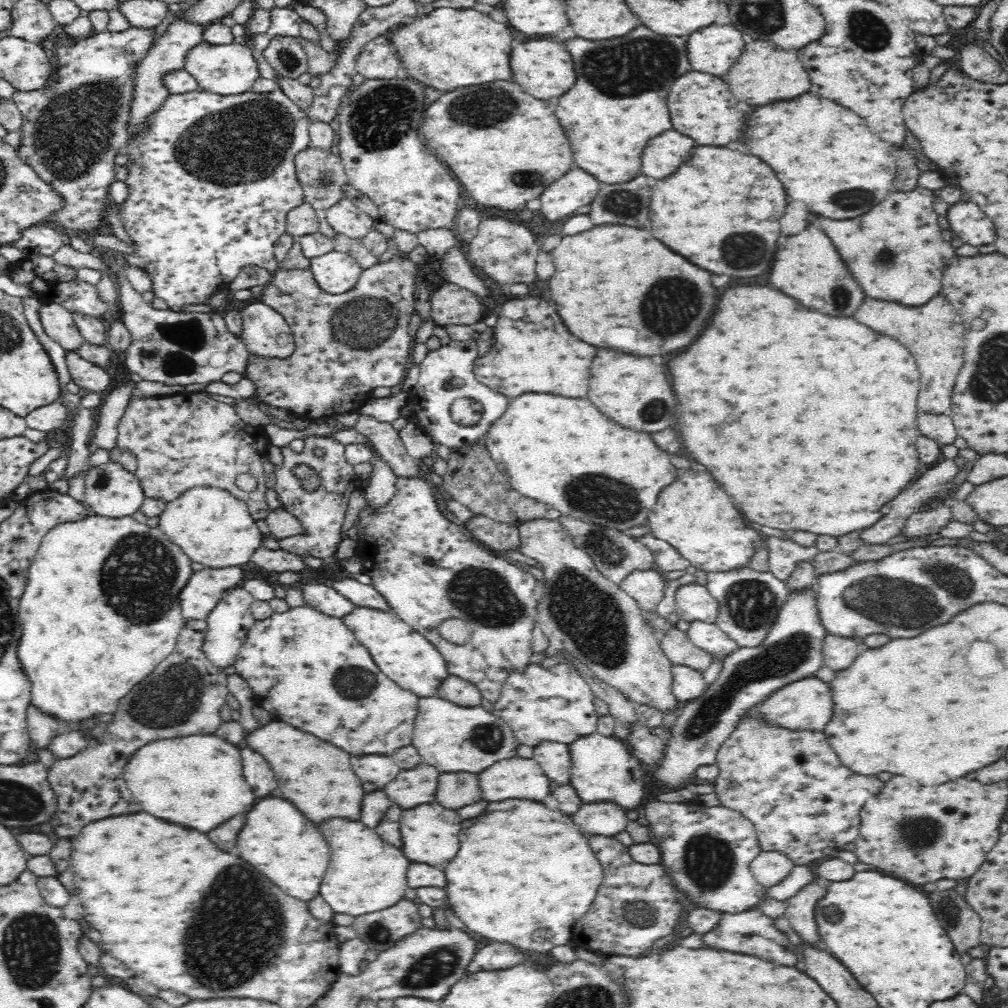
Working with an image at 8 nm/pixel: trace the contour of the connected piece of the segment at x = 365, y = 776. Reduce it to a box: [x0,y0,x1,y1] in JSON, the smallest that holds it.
[352,756,400,786]

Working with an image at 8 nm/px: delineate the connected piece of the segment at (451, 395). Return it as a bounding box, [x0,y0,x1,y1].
[407,340,510,449]

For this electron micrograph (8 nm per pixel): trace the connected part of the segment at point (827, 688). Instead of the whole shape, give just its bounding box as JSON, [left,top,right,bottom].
[758,676,834,731]

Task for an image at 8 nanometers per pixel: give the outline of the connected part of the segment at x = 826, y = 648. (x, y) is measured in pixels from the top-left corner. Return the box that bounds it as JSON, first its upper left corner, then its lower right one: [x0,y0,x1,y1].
[823,633,861,674]

